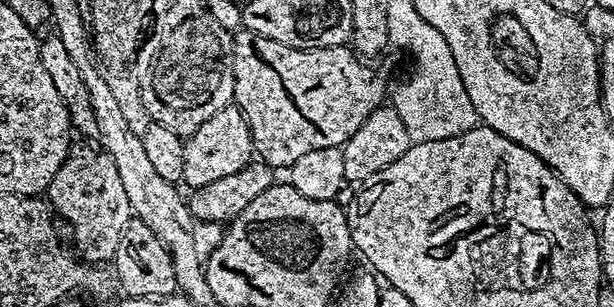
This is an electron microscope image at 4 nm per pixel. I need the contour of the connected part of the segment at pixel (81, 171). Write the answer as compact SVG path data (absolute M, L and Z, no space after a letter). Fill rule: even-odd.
M85 143L82 149L74 148L59 171L55 171L55 179L51 179L47 190L47 200L54 214L64 224L65 221L69 224L73 232L71 245L77 256L86 263L109 263L116 258L119 243L130 221L134 220L133 208L127 199L127 191L123 191L119 167L115 167L111 155L89 145L92 144Z

